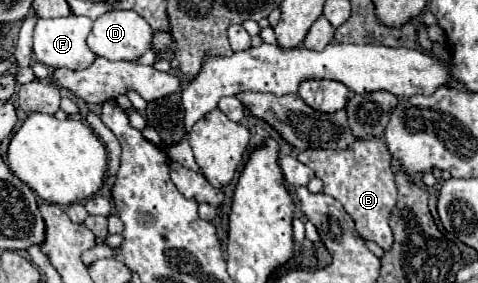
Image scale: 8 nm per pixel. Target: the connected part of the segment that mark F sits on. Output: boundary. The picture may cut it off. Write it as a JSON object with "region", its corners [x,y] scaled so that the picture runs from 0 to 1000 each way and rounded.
{"region":[[[136,57],[136,64],[111,64],[111,71],[82,64],[69,106],[69,191],[77,219],[103,240],[144,240],[144,247],[186,240],[186,226],[195,226],[195,212],[203,205],[178,155],[178,134],[190,113],[190,92],[195,92],[195,71],[178,57]]]}

